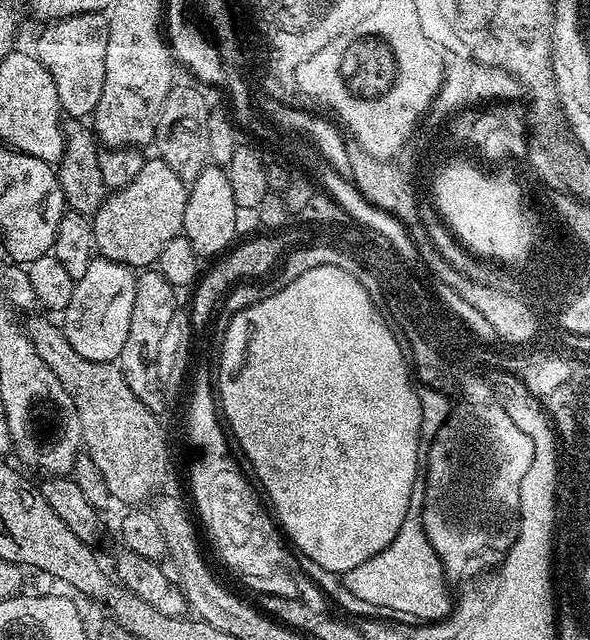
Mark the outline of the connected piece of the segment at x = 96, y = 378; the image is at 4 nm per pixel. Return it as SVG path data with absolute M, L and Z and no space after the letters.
M38 316L27 317L30 318L27 322L25 319L24 329L30 335L40 360L44 360L44 364L48 364L52 372L56 372L56 380L60 380L60 384L64 384L64 392L72 396L72 404L76 404L76 416L80 416L84 452L92 460L92 464L100 468L100 473L108 484L111 499L115 503L127 502L126 506L130 508L146 504L142 502L149 503L162 490L160 488L166 482L166 469L170 466L170 446L166 443L166 434L162 431L161 424L158 423L161 422L159 415L153 414L139 400L136 392L128 388L128 380L122 374L121 365L84 359L75 348L72 348L57 321L49 322L46 318L34 317Z

